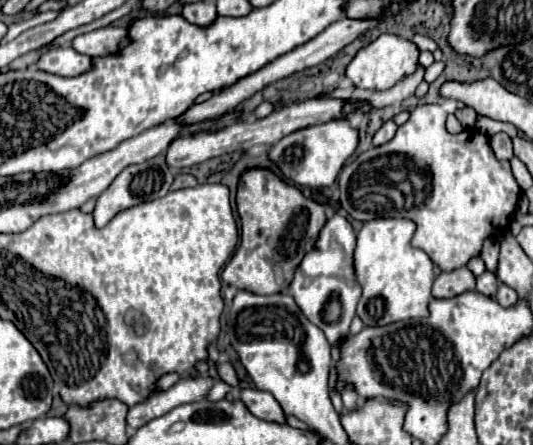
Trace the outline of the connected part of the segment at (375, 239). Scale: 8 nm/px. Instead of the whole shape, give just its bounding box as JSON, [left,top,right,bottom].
[355,219,435,327]

